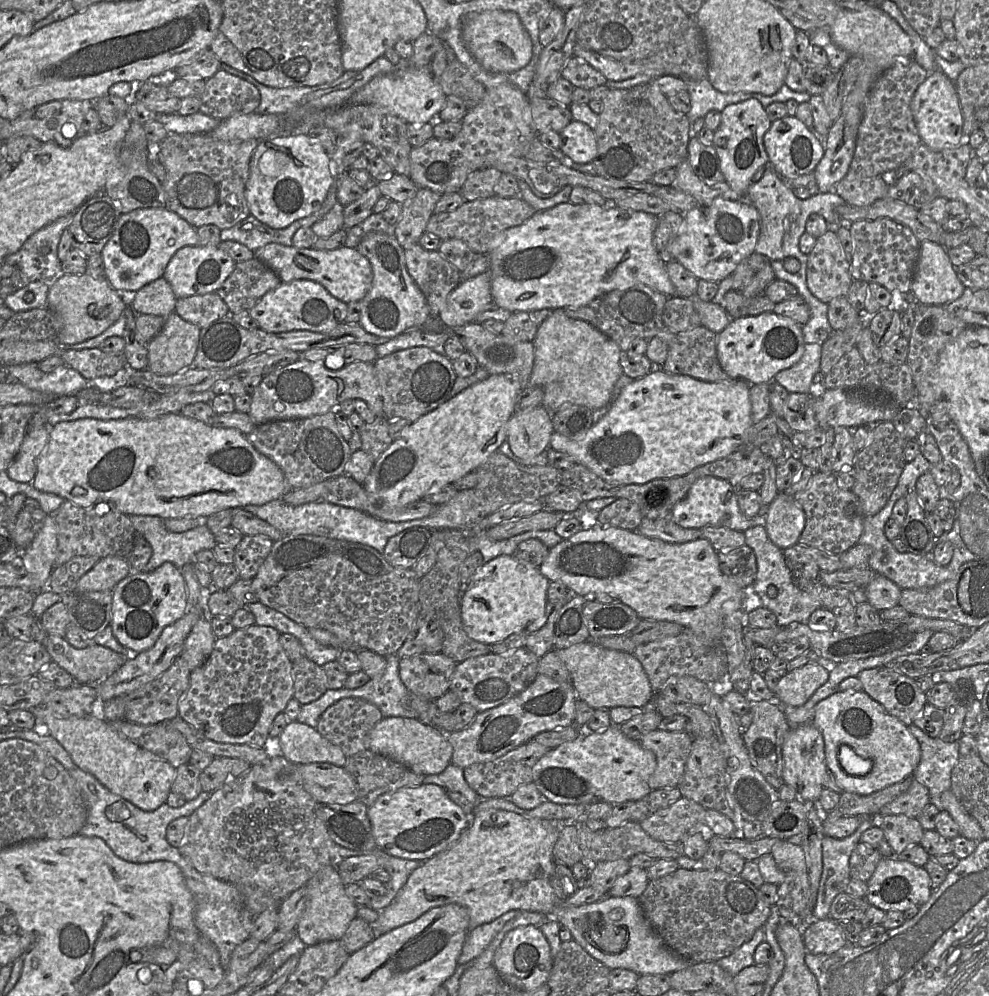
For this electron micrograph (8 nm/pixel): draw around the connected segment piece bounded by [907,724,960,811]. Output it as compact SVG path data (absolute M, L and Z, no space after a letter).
M914 724L907 727L921 749L920 762L911 777L928 788L930 803L942 811L941 796L951 789L951 771L960 757L959 743L931 738Z

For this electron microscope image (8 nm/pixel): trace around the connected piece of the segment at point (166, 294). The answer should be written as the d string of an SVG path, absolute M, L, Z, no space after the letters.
M160 277L132 294L132 309L136 314L151 314L166 318L175 312L177 297L170 284Z

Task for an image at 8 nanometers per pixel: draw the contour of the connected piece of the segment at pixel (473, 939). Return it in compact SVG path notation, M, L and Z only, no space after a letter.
M511 910L492 922L470 929L463 944L461 954L458 957L458 964L466 964L478 957L488 947L504 925L518 913L519 911Z

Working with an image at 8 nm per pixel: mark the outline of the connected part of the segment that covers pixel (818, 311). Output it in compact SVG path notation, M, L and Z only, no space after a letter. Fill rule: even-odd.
M766 167L762 178L752 183L746 192L745 201L752 204L759 212L761 217L760 234L758 237L755 253L765 255L771 260L771 266L776 279L781 279L792 285L798 290L801 296L809 305L810 318L807 323L802 325L802 333L805 343L819 343L819 330L825 330L830 334L832 327L828 320L828 304L817 299L807 286L807 263L808 255L802 253L799 248L800 237L806 232L806 222L810 214L817 213L825 218L829 225L840 226L843 223L836 212L836 209L846 202L836 193L819 193L811 195L807 199L799 199L781 180L779 175L772 169ZM791 217L790 231L785 232L783 227L784 219ZM787 257L795 257L800 262L800 270L797 273L790 273L785 270L783 260Z

